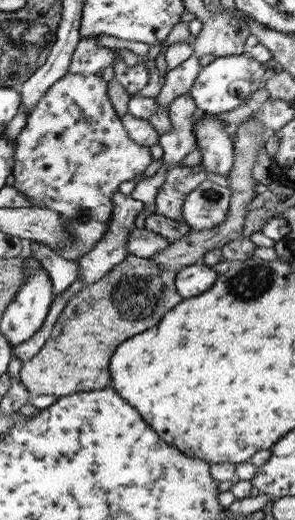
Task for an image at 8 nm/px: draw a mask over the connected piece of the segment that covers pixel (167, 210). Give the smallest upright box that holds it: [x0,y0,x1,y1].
[155,165,207,221]

